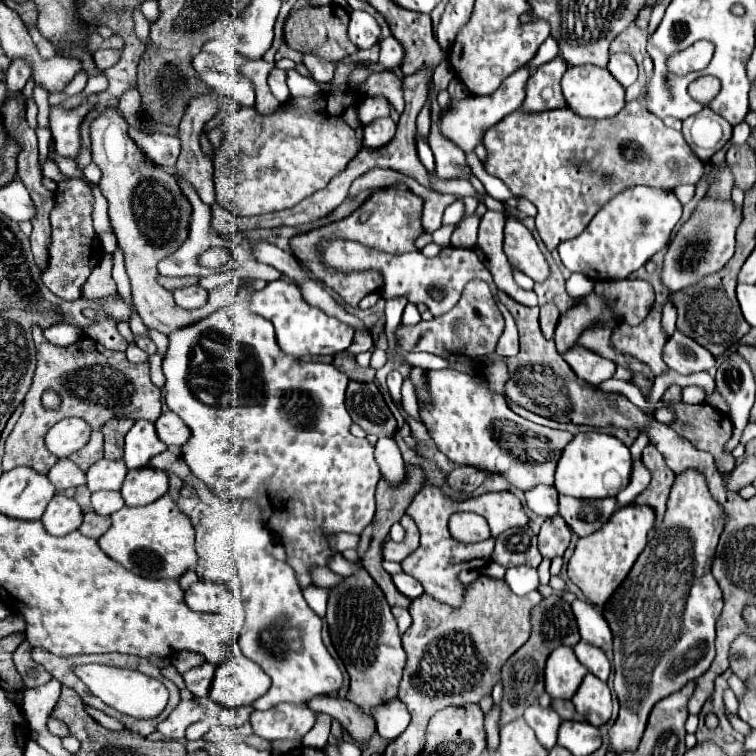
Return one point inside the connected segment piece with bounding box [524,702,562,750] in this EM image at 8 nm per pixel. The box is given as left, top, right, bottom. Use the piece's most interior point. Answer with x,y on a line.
545,722

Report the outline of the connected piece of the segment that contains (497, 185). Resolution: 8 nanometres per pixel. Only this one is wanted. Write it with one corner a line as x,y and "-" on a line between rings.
470,152
465,155
466,162
472,166
472,170
474,170
476,178
484,184
486,192
488,192
492,198
496,198
496,200
500,200
500,202
508,202
510,198
514,198
514,194
508,190
508,186
506,186
500,178
494,178
494,176
490,176
490,174
484,170
482,162
478,160
478,156
476,156
474,152

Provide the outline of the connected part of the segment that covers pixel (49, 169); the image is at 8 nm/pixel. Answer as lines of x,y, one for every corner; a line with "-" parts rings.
46,158
44,160
44,164
42,164
42,174
46,176
46,178
50,178
50,180
54,180
54,182
60,182
60,180
66,180
66,176
58,170
58,166
56,166
56,162
52,162
50,158

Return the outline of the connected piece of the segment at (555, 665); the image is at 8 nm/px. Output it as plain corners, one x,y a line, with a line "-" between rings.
570,646
554,648
546,660
544,670
546,692
552,698
572,698
586,674
588,670
578,662

